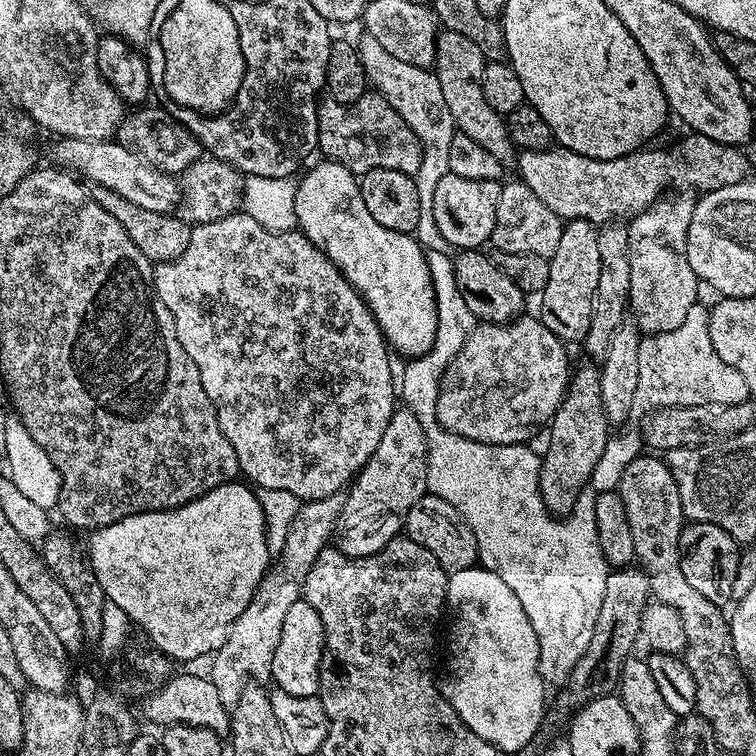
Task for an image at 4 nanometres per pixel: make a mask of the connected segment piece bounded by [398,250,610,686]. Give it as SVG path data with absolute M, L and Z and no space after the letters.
M427 250L424 257L430 266L436 295L438 330L434 334L434 346L430 346L426 354L409 359L405 363L404 373L398 381L398 396L412 409L418 422L422 422L422 430L426 434L428 492L450 502L450 506L454 506L454 510L462 514L466 526L474 530L474 538L478 542L479 567L498 574L498 578L502 578L502 582L506 582L506 586L514 590L518 602L522 602L522 610L526 610L526 618L530 618L530 626L534 626L534 634L538 634L540 676L545 685L560 686L566 679L566 666L576 664L590 645L598 610L602 606L607 576L610 573L606 558L602 554L602 546L598 542L598 522L594 518L596 496L588 490L581 492L572 504L572 511L567 513L565 518L557 518L549 512L540 493L542 456L539 451L535 452L528 444L487 444L462 438L440 425L436 417L440 379L448 363L458 354L458 350L462 350L466 338L478 321L470 306L466 306L466 301L462 299L462 290L458 290L458 282L454 282L453 257L442 250Z

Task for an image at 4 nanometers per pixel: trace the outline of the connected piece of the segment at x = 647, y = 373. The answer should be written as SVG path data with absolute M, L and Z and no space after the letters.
M697 302L690 314L686 314L678 330L645 335L641 339L635 402L635 407L642 410L641 413L647 414L658 408L674 406L702 406L706 402L733 404L749 399L746 378L742 378L742 374L738 374L734 366L726 366L726 362L718 358L714 342L710 342L708 314L709 309Z

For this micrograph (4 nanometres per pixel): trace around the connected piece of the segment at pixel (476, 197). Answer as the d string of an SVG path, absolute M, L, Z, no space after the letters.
M450 171L438 181L438 187L434 190L434 222L438 222L438 231L442 233L442 238L446 238L448 245L456 250L466 248L483 249L491 241L492 231L494 230L494 218L498 214L500 186L501 181L498 180L458 178L458 174Z

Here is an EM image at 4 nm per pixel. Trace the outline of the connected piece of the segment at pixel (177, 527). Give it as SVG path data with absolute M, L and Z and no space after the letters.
M240 483L223 484L177 508L167 508L157 512L143 512L142 514L134 514L130 518L122 518L110 526L102 526L95 529L89 535L92 537L87 537L88 557L92 563L94 574L104 591L105 601L111 607L113 604L120 611L117 613L127 617L135 627L137 624L152 639L154 644L152 646L167 657L169 661L171 661L170 659L196 660L199 656L208 658L216 653L226 642L226 638L230 634L230 626L234 626L234 622L240 617L242 610L246 610L246 606L250 606L250 598L254 598L254 590L258 590L262 578L268 573L270 553L267 546L267 520L263 516L262 506L259 504L257 493L247 483L244 483L245 485Z

